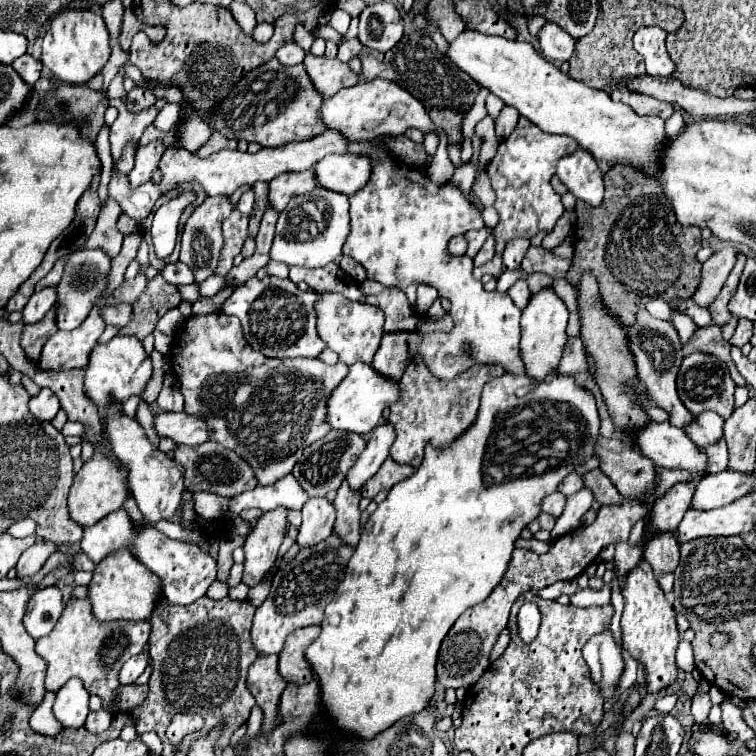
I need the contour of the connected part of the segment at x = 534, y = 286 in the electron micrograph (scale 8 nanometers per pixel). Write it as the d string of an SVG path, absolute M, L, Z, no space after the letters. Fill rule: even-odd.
M530 274L527 283L532 294L538 293L544 286L552 288L552 278L544 276L544 274Z

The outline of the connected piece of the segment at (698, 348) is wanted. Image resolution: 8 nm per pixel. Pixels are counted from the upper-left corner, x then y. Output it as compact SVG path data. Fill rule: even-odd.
M708 324L704 328L698 328L694 332L694 336L690 338L688 344L684 344L684 356L692 354L692 352L706 352L706 354L716 354L720 360L724 360L732 370L736 368L730 360L730 352L728 352L728 342L722 338L720 326L718 324Z

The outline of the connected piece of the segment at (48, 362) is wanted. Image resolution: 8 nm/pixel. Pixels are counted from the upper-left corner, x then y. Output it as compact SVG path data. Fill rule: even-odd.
M94 306L94 310L76 330L56 332L46 340L38 362L40 370L64 372L72 368L86 368L88 356L98 344L104 328L106 324L100 318L100 308Z

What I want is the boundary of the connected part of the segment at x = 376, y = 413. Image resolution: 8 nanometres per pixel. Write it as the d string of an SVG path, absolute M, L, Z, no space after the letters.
M356 362L350 366L348 376L330 394L326 422L334 430L346 430L346 432L358 432L358 434L372 432L378 426L382 410L392 402L396 402L396 398L400 398L398 382L388 382L388 378L374 374L372 366L364 366Z

